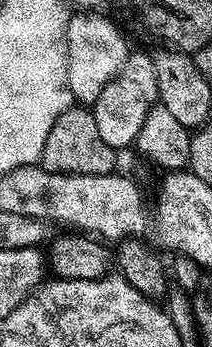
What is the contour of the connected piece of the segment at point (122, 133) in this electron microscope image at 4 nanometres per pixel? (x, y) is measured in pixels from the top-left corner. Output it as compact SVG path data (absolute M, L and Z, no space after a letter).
M134 50L123 61L119 73L115 73L115 77L103 85L103 91L91 104L99 137L103 137L103 141L107 141L107 145L114 149L132 148L139 137L139 129L143 129L143 121L147 121L147 113L158 103L152 54L144 55L143 52Z

